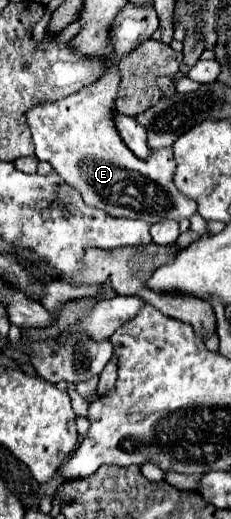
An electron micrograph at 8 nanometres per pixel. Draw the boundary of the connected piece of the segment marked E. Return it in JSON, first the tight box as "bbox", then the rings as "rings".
{"bbox":[27,68,197,224],"rings":[[[111,68],[95,84],[57,102],[31,108],[27,124],[33,134],[35,156],[49,162],[55,172],[83,196],[87,206],[105,210],[111,216],[135,218],[147,224],[161,222],[161,218],[177,222],[191,218],[197,212],[197,204],[181,194],[173,184],[173,148],[165,146],[161,150],[153,150],[149,158],[141,160],[121,142],[111,120],[117,90],[119,70]]]}

